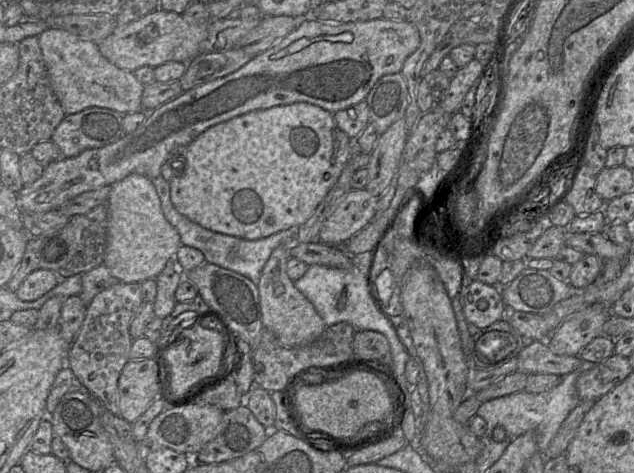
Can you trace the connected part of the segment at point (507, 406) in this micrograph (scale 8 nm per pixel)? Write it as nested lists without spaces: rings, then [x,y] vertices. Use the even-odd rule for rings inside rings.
[[[575,370],[562,375],[560,383],[546,392],[520,391],[483,402],[477,410],[477,414],[487,422],[487,430],[484,436],[492,437],[496,426],[502,426],[506,431],[506,436],[512,438],[532,431],[536,435],[538,450],[543,453],[547,452],[547,448],[562,422],[571,410],[581,402],[576,390],[576,381],[582,371]]]

